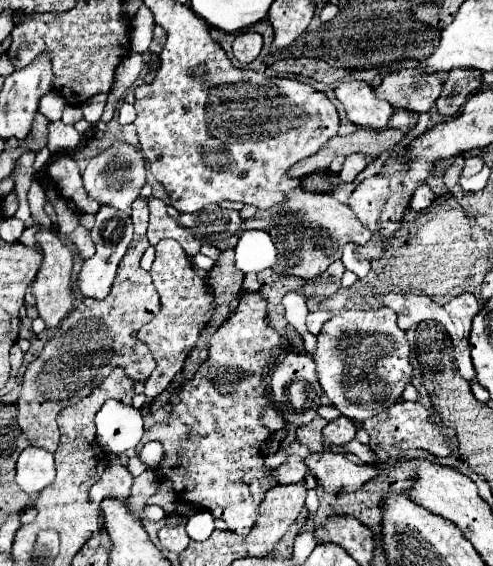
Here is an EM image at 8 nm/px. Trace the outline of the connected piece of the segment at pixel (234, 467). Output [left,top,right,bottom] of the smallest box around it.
[137,293,281,535]

